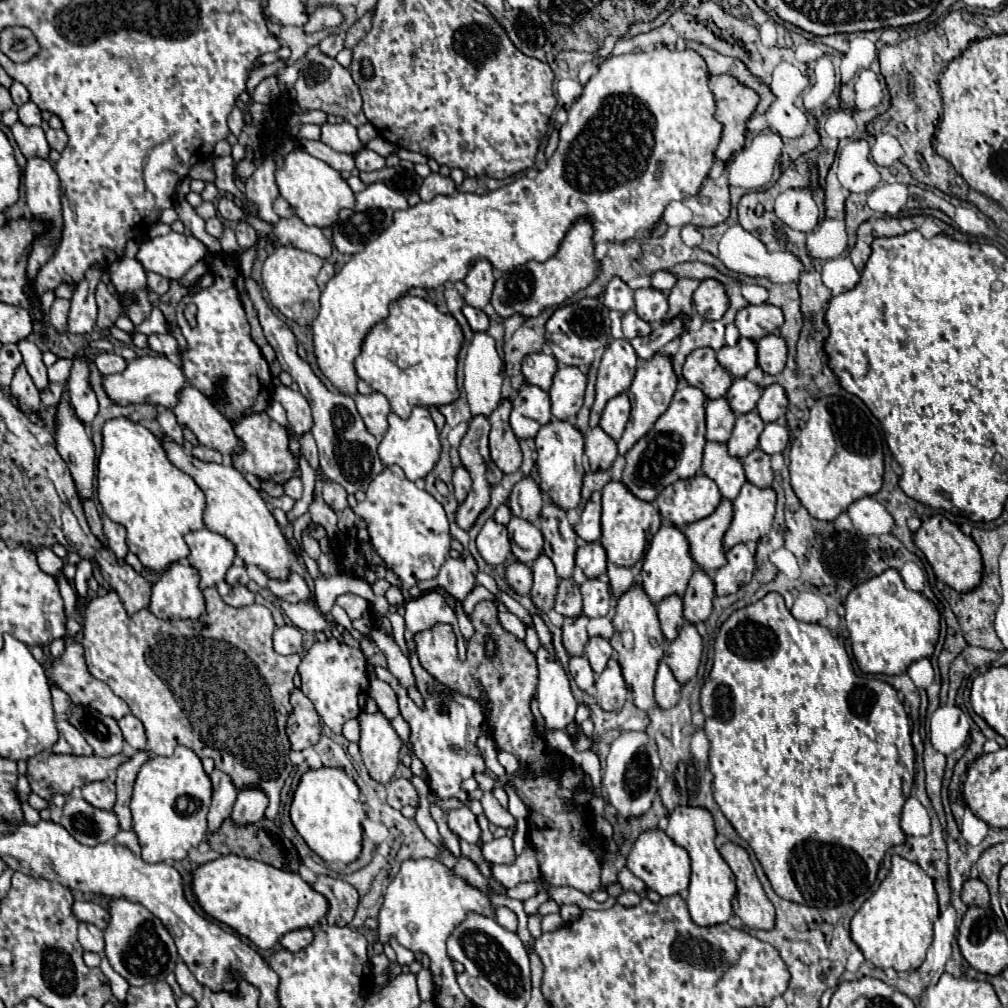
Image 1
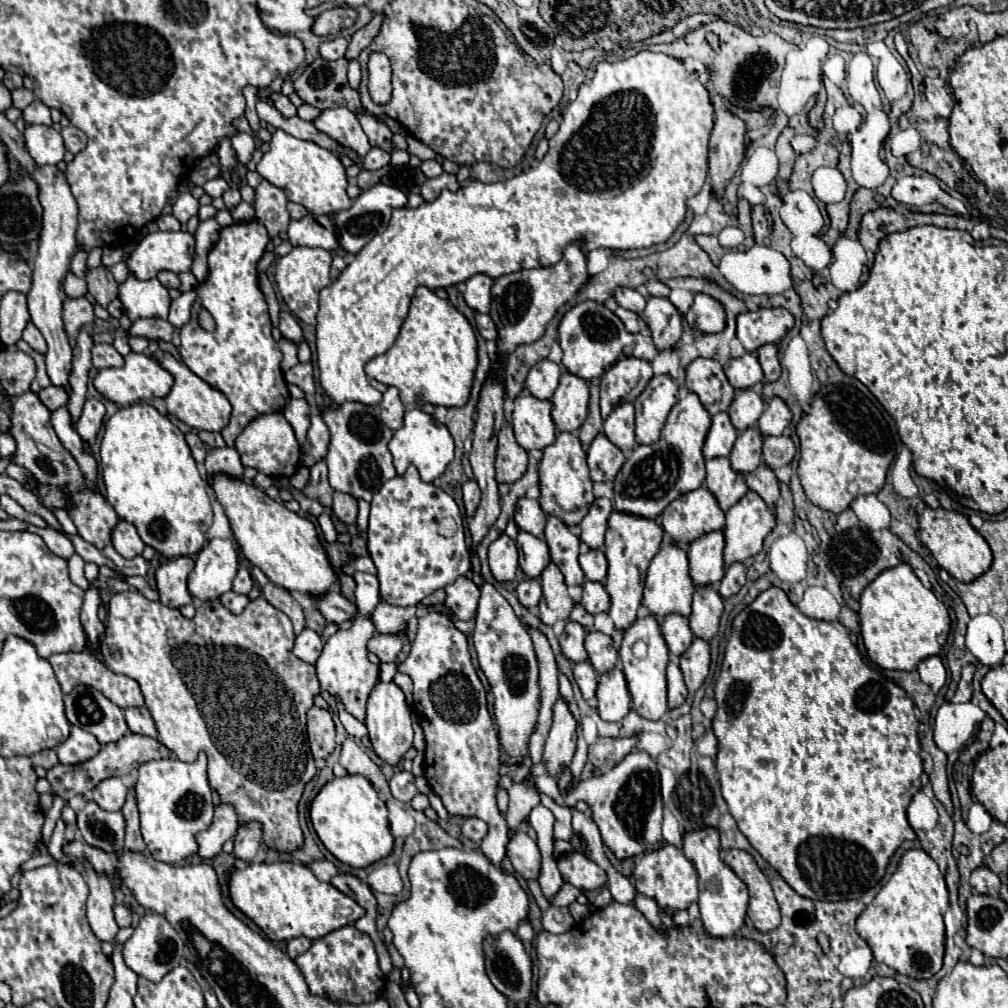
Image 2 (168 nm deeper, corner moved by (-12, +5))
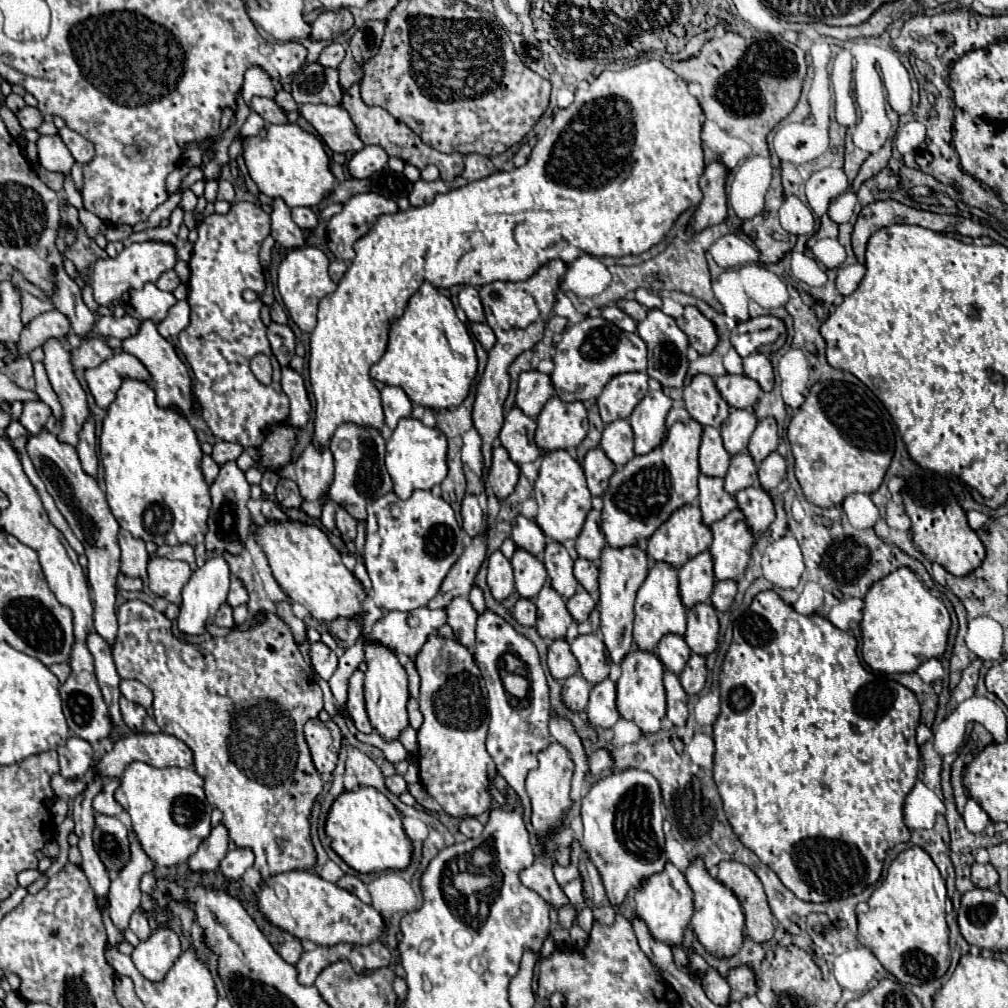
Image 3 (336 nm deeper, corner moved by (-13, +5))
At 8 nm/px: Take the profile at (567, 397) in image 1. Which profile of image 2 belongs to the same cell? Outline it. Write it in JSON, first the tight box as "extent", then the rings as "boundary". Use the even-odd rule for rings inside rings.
{"extent":[552,374,588,432],"boundary":[[[564,374],[552,396],[552,420],[560,432],[576,432],[588,414],[588,382]]]}

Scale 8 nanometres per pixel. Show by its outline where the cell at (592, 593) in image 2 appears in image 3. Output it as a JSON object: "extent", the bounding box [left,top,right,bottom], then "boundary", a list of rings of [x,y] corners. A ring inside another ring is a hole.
{"extent":[567,590,595,622],"boundary":[[[577,590],[569,600],[567,600],[567,610],[571,612],[573,620],[583,622],[589,618],[589,614],[595,608],[595,600],[591,598],[591,594],[587,590]]]}

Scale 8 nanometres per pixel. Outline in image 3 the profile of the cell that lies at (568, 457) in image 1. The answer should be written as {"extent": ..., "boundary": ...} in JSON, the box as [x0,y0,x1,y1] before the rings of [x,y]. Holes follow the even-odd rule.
{"extent":[535,450,591,542],"boundary":[[[553,450],[541,456],[541,468],[535,480],[535,500],[539,504],[535,522],[547,538],[555,542],[567,542],[577,538],[585,516],[591,510],[591,494],[581,464],[573,456],[569,456],[567,450]]]}

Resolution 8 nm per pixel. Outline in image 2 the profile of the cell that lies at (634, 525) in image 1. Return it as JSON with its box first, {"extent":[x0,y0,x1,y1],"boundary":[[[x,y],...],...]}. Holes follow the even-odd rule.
{"extent":[604,512,662,632],"boundary":[[[612,512],[608,520],[608,530],[604,538],[604,552],[608,560],[608,578],[606,578],[606,592],[610,596],[610,618],[616,624],[616,630],[624,632],[630,628],[636,620],[636,612],[642,604],[642,588],[644,588],[644,574],[652,562],[652,558],[658,554],[658,548],[662,544],[662,528],[648,518],[636,518],[620,512]]]}

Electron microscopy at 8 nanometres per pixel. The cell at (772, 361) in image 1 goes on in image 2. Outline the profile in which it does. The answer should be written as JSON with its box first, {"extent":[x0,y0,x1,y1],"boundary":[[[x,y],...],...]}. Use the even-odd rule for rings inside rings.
{"extent":[756,344,782,382],"boundary":[[[774,344],[760,346],[760,350],[756,350],[756,356],[758,356],[758,362],[764,370],[764,380],[776,382],[780,378],[780,372],[782,372],[782,366],[778,362],[778,348]]]}

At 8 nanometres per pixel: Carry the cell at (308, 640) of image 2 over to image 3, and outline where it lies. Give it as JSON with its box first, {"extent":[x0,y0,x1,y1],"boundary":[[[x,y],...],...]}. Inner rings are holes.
{"extent":[309,640,337,680],"boundary":[[[321,640],[311,644],[309,646],[309,658],[311,658],[311,664],[315,668],[315,672],[323,678],[323,680],[329,680],[331,674],[335,672],[337,668],[337,656],[335,652],[331,652]]]}

